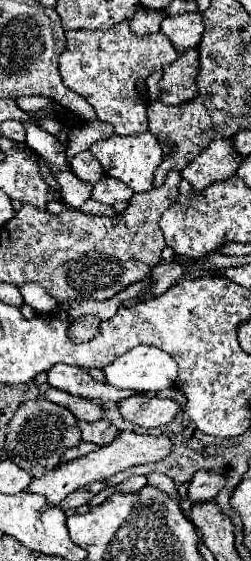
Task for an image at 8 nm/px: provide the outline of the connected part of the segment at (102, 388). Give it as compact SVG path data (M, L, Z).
M56 364L48 370L48 384L52 388L64 390L74 396L82 396L88 400L106 400L106 402L120 402L124 398L130 398L138 392L134 390L120 390L110 384L96 382L86 370L78 366L68 364Z

